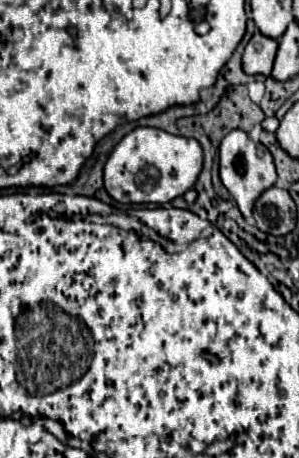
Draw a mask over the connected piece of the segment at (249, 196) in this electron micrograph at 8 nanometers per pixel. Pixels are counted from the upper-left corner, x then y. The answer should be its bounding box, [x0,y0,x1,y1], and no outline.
[219,129,277,219]

